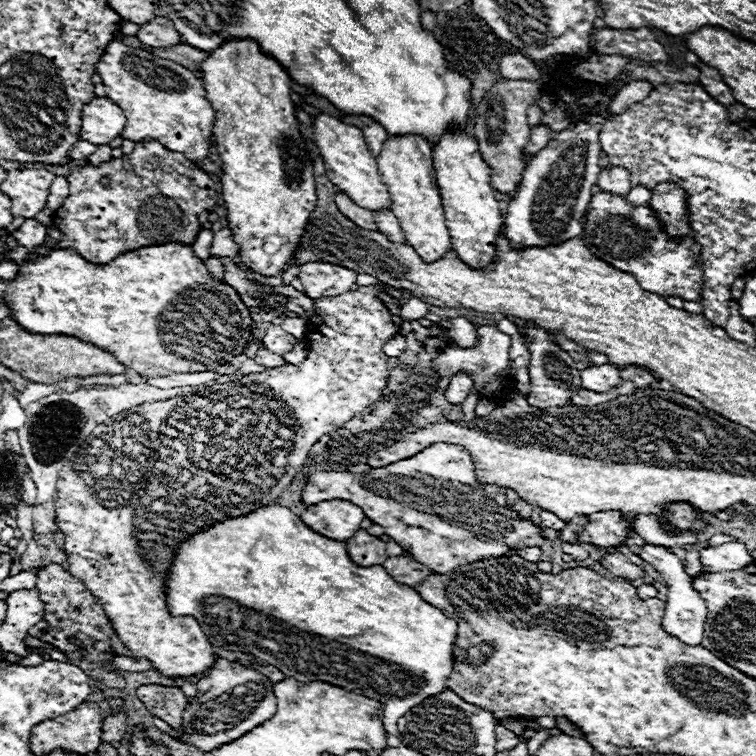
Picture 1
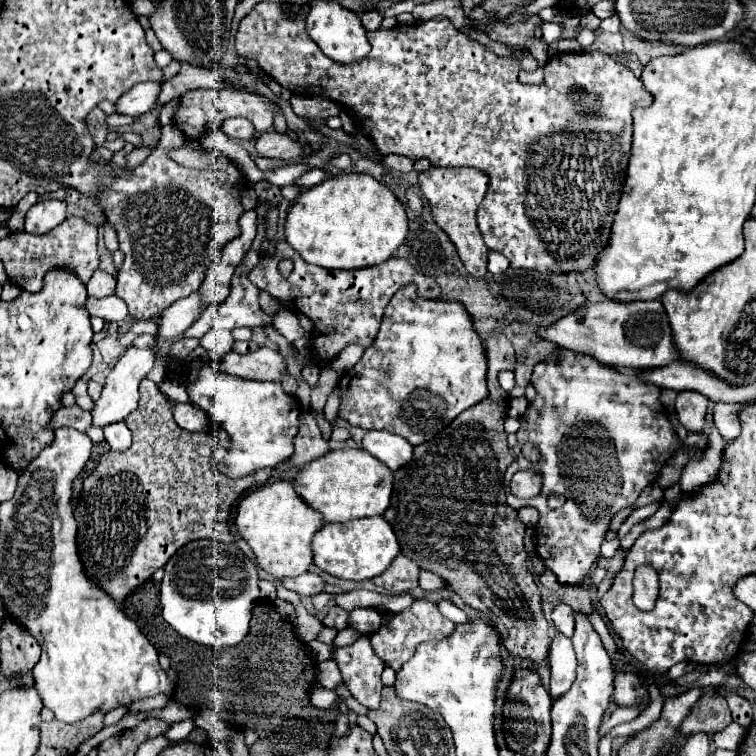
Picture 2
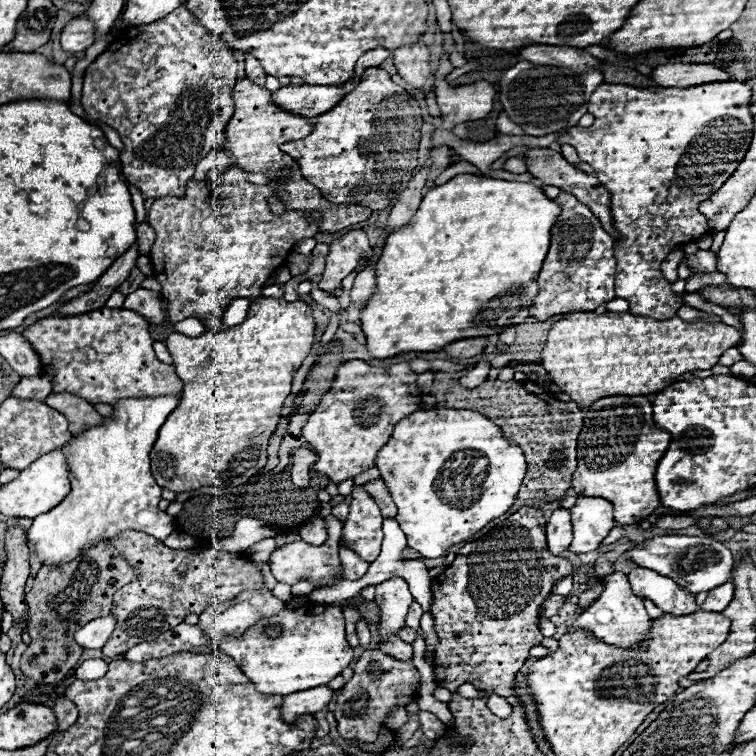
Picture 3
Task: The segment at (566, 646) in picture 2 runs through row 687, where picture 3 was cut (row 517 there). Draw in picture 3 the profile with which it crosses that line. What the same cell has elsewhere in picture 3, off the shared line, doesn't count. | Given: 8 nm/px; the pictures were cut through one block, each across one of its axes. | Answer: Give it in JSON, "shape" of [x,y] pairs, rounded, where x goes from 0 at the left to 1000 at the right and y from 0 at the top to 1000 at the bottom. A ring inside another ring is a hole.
{"shape":[[[738,672],[730,677],[725,693],[722,693],[722,706],[725,706],[725,728],[730,733],[741,733],[749,728],[757,717],[757,693],[754,693],[754,675],[751,672]]]}

